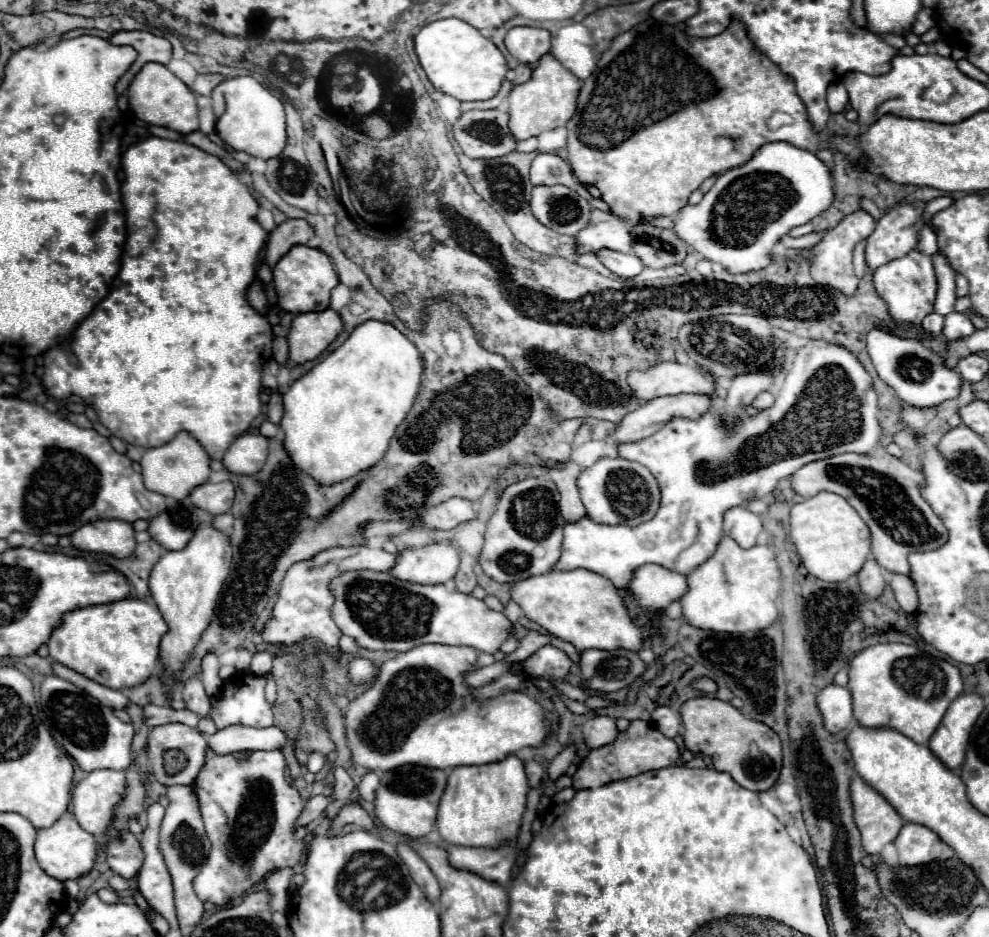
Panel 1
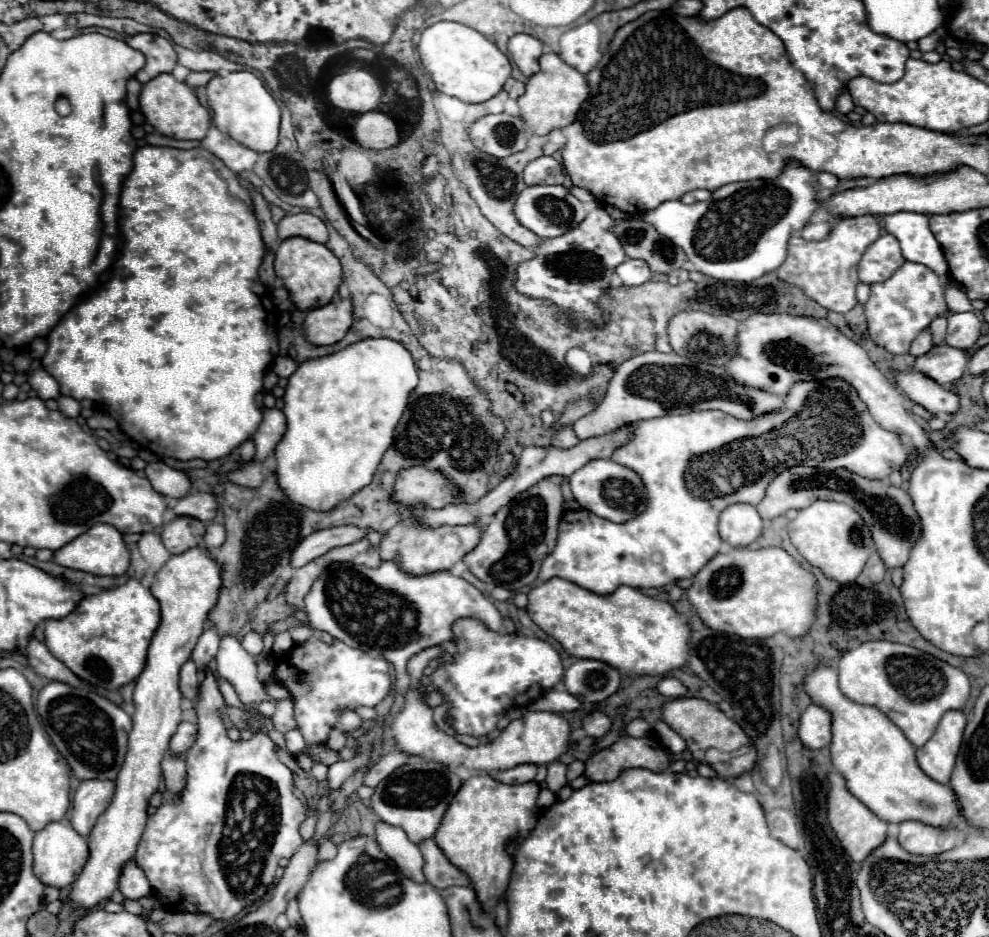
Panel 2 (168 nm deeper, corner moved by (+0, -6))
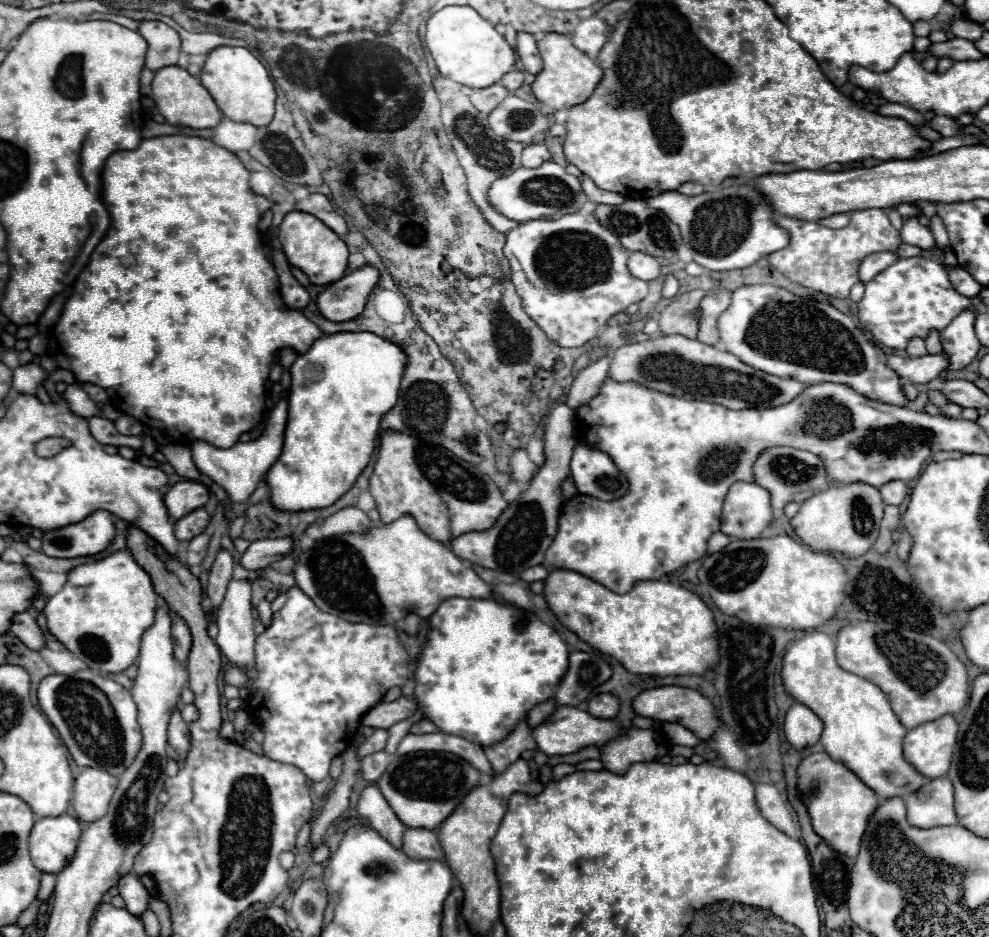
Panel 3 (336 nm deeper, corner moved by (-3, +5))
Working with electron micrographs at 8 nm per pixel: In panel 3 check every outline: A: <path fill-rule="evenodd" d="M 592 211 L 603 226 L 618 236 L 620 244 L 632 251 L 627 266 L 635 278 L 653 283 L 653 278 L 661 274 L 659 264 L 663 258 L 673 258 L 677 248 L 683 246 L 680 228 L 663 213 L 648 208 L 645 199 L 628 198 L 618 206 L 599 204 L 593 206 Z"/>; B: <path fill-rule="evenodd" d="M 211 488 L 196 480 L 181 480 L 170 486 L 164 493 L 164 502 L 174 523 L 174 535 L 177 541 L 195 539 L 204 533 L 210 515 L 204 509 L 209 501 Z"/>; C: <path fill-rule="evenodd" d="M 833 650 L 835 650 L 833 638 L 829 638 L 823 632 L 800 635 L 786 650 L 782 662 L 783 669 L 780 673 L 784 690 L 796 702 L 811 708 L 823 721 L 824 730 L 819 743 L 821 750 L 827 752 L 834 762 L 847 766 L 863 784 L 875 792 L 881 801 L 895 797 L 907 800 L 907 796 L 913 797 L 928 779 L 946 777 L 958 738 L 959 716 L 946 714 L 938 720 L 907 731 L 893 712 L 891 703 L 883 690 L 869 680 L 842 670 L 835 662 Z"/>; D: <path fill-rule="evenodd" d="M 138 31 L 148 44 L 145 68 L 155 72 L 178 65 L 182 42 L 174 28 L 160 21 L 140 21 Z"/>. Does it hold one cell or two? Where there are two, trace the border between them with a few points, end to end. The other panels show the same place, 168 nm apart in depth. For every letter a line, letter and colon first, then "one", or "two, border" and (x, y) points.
A: two, border (632, 251), (644, 251), (661, 260)
B: two, border (203, 508), (196, 507), (174, 523)
C: two, border (907, 731), (902, 740), (904, 757), (927, 779)
D: one

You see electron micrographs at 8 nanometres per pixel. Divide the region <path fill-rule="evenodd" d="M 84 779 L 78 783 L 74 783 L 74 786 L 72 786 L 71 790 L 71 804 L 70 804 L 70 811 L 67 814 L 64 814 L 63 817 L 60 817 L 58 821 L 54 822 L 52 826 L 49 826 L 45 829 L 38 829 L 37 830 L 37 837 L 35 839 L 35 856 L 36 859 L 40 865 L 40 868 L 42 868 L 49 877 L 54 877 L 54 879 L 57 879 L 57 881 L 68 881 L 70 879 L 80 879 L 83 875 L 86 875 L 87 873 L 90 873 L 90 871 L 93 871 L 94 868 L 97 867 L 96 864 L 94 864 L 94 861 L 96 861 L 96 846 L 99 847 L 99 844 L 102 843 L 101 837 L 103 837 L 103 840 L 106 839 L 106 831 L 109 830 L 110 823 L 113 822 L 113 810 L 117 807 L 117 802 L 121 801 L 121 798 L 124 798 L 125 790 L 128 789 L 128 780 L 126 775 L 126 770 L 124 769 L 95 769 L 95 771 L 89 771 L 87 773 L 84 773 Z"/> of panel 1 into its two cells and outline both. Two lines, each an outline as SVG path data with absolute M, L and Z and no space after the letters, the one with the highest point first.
M95 769L84 773L84 779L74 783L71 790L71 804L69 813L73 814L80 827L88 831L97 842L102 843L106 839L106 831L109 830L110 823L113 822L113 810L117 807L117 802L124 798L125 790L128 789L126 770L124 769Z
M67 813L64 814L63 817L60 817L58 821L54 822L52 826L37 830L35 856L40 868L42 868L49 877L54 877L54 879L61 882L70 879L78 880L97 867L97 865L94 864L94 861L96 861L96 846L99 847L99 843L97 839L94 838L94 835L91 835L88 831L84 831L84 829L80 827L80 824L78 824L78 821L76 821L76 818L73 817L73 814Z

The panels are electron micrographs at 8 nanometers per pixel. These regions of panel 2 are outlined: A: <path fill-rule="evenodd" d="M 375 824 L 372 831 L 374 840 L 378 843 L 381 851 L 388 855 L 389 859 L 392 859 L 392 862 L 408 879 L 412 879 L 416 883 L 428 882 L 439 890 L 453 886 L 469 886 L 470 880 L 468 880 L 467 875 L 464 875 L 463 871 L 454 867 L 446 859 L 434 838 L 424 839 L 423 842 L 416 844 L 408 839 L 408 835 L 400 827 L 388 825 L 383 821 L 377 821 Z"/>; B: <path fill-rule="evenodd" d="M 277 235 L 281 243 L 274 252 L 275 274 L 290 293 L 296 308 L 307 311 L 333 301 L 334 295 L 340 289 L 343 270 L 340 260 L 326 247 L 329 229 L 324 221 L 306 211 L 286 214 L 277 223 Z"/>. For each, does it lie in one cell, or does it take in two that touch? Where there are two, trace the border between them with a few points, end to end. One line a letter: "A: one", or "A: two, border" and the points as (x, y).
A: two, border (417, 843), (423, 858), (422, 871), (426, 881)
B: two, border (281, 240), (288, 236), (298, 235), (325, 244)

